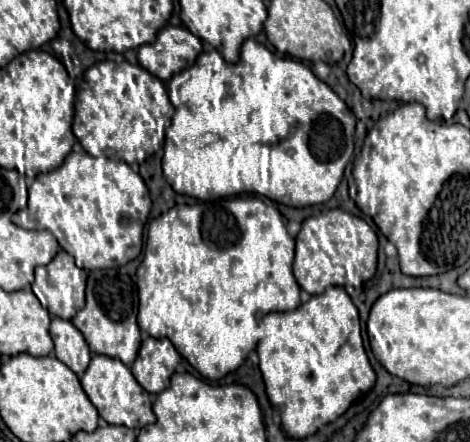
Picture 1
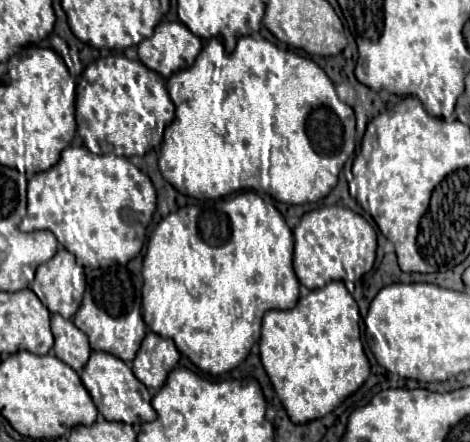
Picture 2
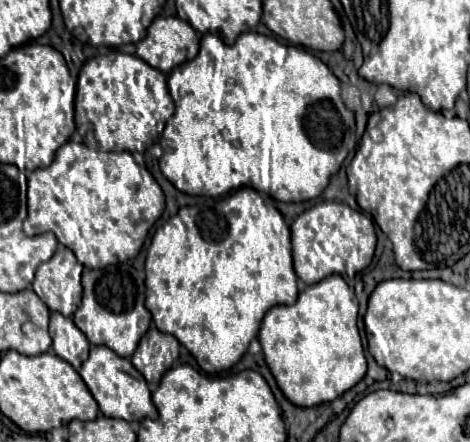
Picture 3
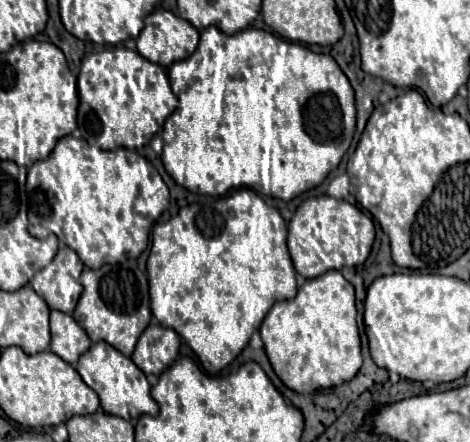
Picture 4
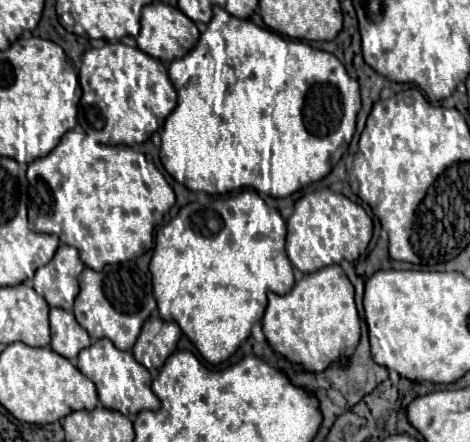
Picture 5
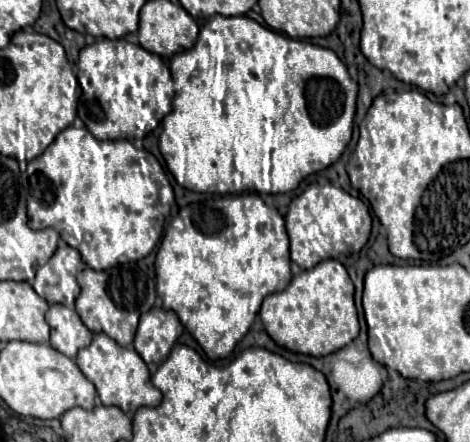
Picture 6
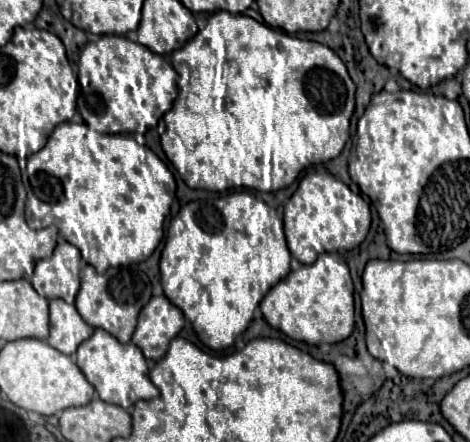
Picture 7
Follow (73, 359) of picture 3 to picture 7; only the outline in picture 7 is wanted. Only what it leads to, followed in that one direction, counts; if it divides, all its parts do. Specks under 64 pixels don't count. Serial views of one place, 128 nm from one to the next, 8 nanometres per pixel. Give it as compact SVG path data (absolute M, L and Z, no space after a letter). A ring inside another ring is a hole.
M56 298L50 302L50 336L48 344L62 354L72 356L80 342L92 336L94 328L82 320L76 306Z

